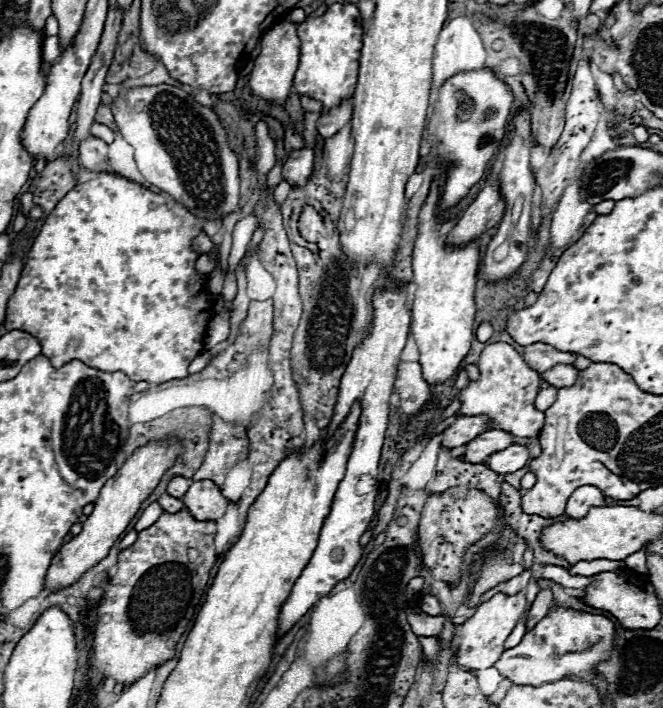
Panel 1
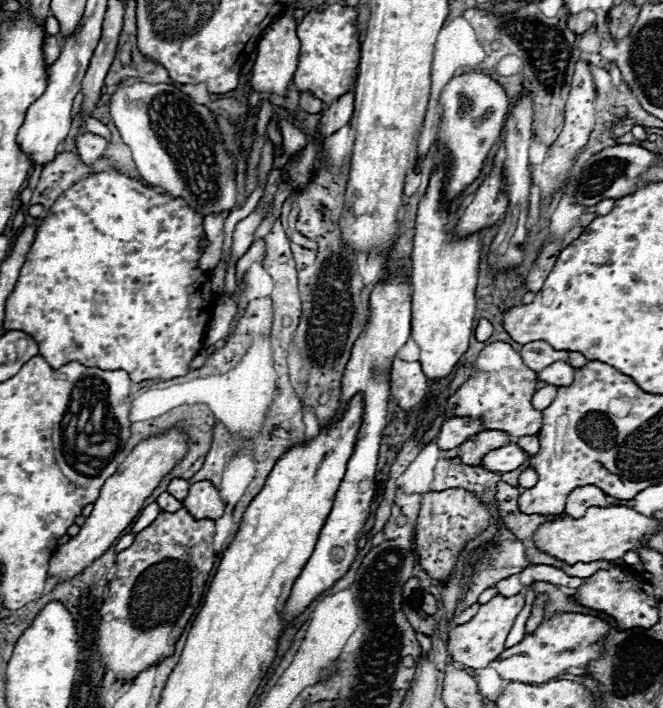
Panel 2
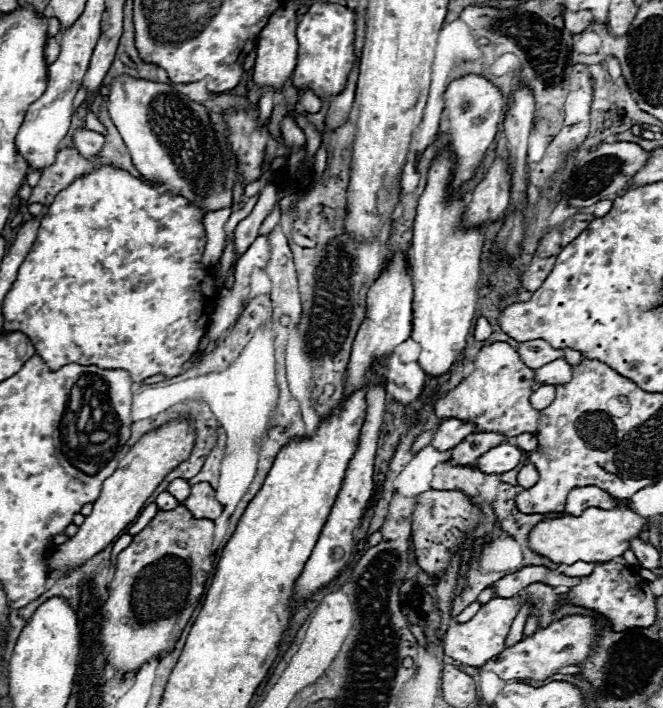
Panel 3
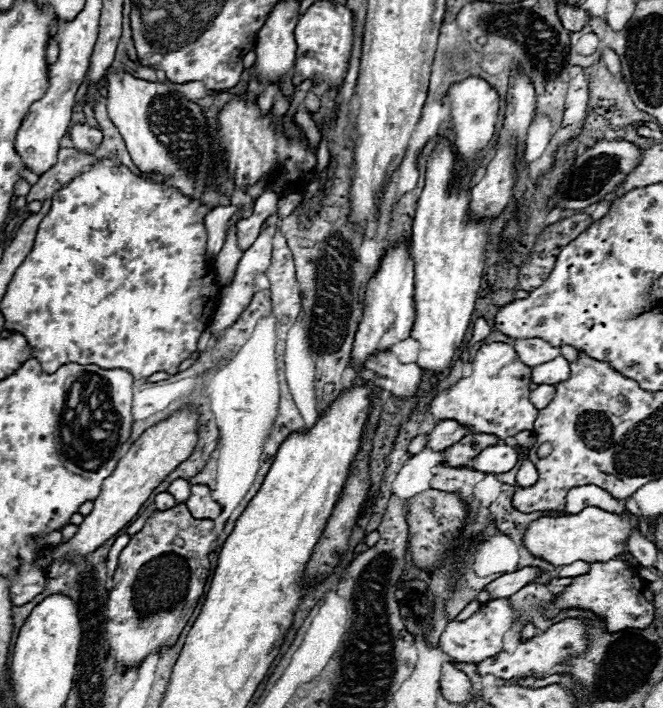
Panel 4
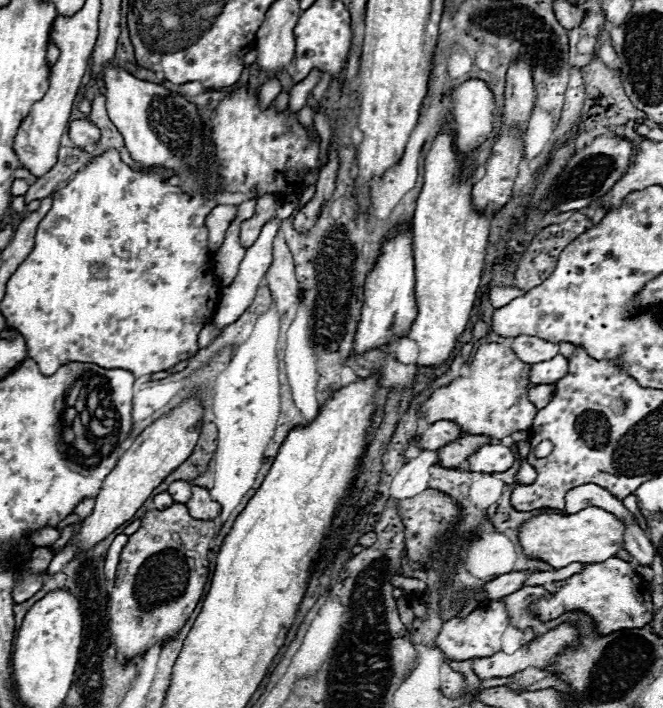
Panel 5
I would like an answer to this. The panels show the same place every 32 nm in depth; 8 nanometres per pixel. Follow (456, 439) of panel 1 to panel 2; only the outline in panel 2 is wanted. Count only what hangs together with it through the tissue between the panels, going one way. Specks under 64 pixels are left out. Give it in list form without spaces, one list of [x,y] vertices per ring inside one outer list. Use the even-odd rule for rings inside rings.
[[[448,418],[436,436],[436,446],[442,450],[452,450],[478,432],[482,432],[482,424],[478,420]]]

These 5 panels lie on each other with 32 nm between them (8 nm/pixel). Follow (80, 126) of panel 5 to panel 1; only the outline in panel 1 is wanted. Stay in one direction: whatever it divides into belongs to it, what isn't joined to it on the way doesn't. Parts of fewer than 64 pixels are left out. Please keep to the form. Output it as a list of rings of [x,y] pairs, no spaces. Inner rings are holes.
[[[88,136],[86,140],[80,142],[78,148],[80,154],[80,164],[92,172],[102,172],[100,166],[96,166],[102,160],[108,160],[108,144],[96,136]]]

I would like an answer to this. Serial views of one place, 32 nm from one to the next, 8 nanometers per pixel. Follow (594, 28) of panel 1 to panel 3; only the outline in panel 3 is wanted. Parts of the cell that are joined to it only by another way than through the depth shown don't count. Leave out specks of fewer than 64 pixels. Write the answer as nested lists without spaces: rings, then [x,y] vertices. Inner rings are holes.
[[[562,10],[562,18],[564,18],[564,28],[570,32],[582,32],[584,28],[590,26],[590,22],[594,20],[592,12],[572,12],[572,10]]]

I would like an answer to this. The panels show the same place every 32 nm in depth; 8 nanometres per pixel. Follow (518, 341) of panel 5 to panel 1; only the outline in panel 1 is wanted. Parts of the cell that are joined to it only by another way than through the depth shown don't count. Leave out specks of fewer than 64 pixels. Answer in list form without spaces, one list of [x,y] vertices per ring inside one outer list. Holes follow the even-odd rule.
[[[534,342],[530,346],[524,346],[522,356],[524,356],[526,364],[536,372],[544,372],[546,368],[552,368],[554,364],[572,364],[574,362],[572,352],[560,352],[544,342]]]

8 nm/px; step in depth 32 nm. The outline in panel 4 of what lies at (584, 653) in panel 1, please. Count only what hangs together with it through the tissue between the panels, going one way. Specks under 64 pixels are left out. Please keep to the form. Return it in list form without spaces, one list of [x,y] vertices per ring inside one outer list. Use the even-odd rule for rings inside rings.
[[[568,618],[568,620],[560,622],[560,624],[554,624],[546,632],[534,636],[532,640],[522,642],[512,654],[498,652],[496,656],[478,662],[476,664],[476,672],[480,676],[492,674],[492,676],[506,678],[506,680],[526,676],[528,672],[534,672],[534,674],[552,674],[552,672],[556,672],[560,668],[560,664],[562,664],[562,660],[566,656],[576,656],[576,654],[582,654],[584,650],[586,650],[586,624],[582,620],[578,620],[578,618]]]

